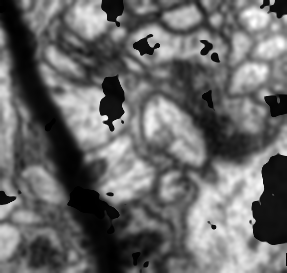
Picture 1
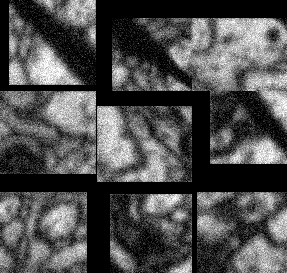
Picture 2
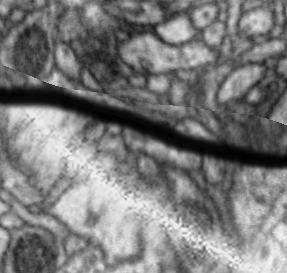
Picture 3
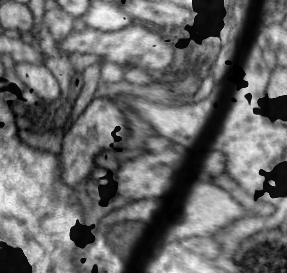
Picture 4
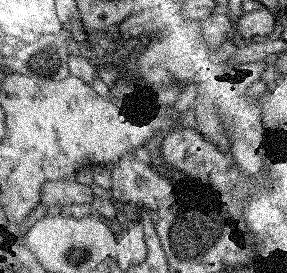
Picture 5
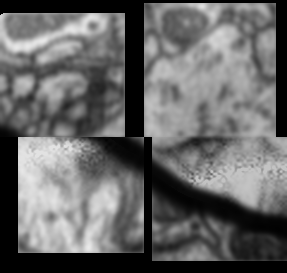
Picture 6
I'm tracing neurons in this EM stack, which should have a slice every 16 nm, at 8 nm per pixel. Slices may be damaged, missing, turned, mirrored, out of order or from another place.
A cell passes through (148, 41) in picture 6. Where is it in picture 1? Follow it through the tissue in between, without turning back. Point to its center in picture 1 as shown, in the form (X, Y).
(71, 68)

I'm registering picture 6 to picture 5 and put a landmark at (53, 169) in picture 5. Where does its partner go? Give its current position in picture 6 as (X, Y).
(222, 136)

